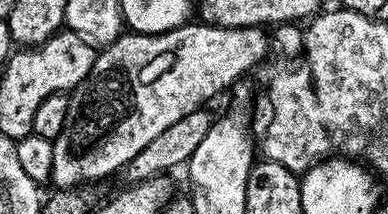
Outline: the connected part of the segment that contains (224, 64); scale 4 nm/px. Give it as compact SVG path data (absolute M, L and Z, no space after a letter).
M189 21L180 27L172 28L166 32L158 32L156 35L121 33L113 43L108 44L97 54L90 73L78 86L73 87L68 95L68 119L62 125L58 137L52 140L54 165L52 166L51 182L56 183L55 186L60 189L76 189L84 185L80 183L92 183L95 179L102 179L106 175L114 174L119 167L120 170L127 168L128 162L142 149L146 149L146 145L150 145L150 141L154 141L154 137L158 137L158 133L170 129L170 125L174 125L174 121L182 121L182 117L201 110L207 104L204 103L207 99L222 94L227 87L229 89L235 88L243 80L240 78L251 67L262 62L264 54L268 55L269 51L269 32L263 27L215 27L203 21Z

